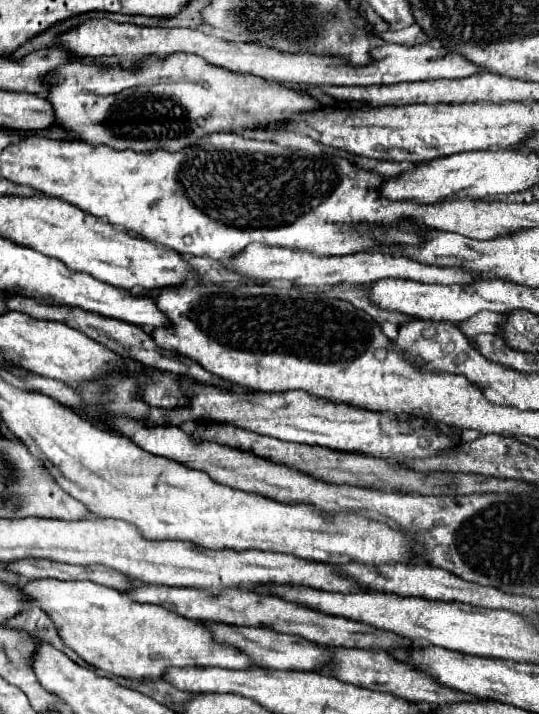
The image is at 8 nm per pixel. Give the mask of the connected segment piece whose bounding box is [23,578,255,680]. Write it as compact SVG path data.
M29 580L23 588L31 602L49 614L55 622L61 640L73 648L87 664L127 680L161 680L169 668L185 666L219 666L247 670L255 662L235 650L235 646L219 644L207 634L207 626L187 620L171 610L155 604L141 604L127 598L115 588L95 582L65 582L65 580Z

